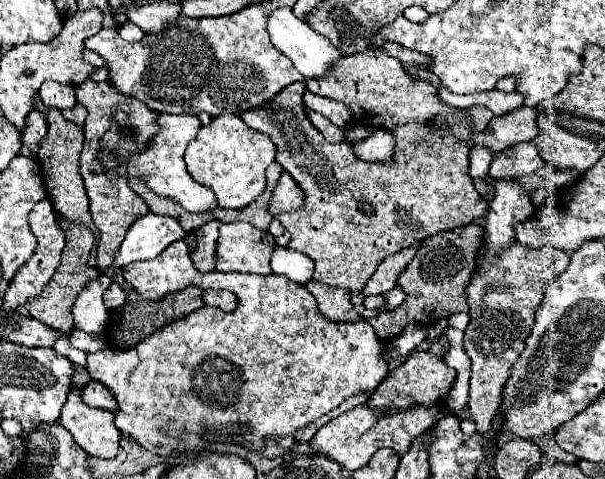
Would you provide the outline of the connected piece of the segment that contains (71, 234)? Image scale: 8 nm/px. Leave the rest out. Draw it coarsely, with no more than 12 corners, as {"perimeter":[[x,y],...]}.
{"perimeter":[[58,224],[66,246],[56,274],[26,304],[32,318],[70,332],[70,304],[98,270],[86,266],[90,228]]}

